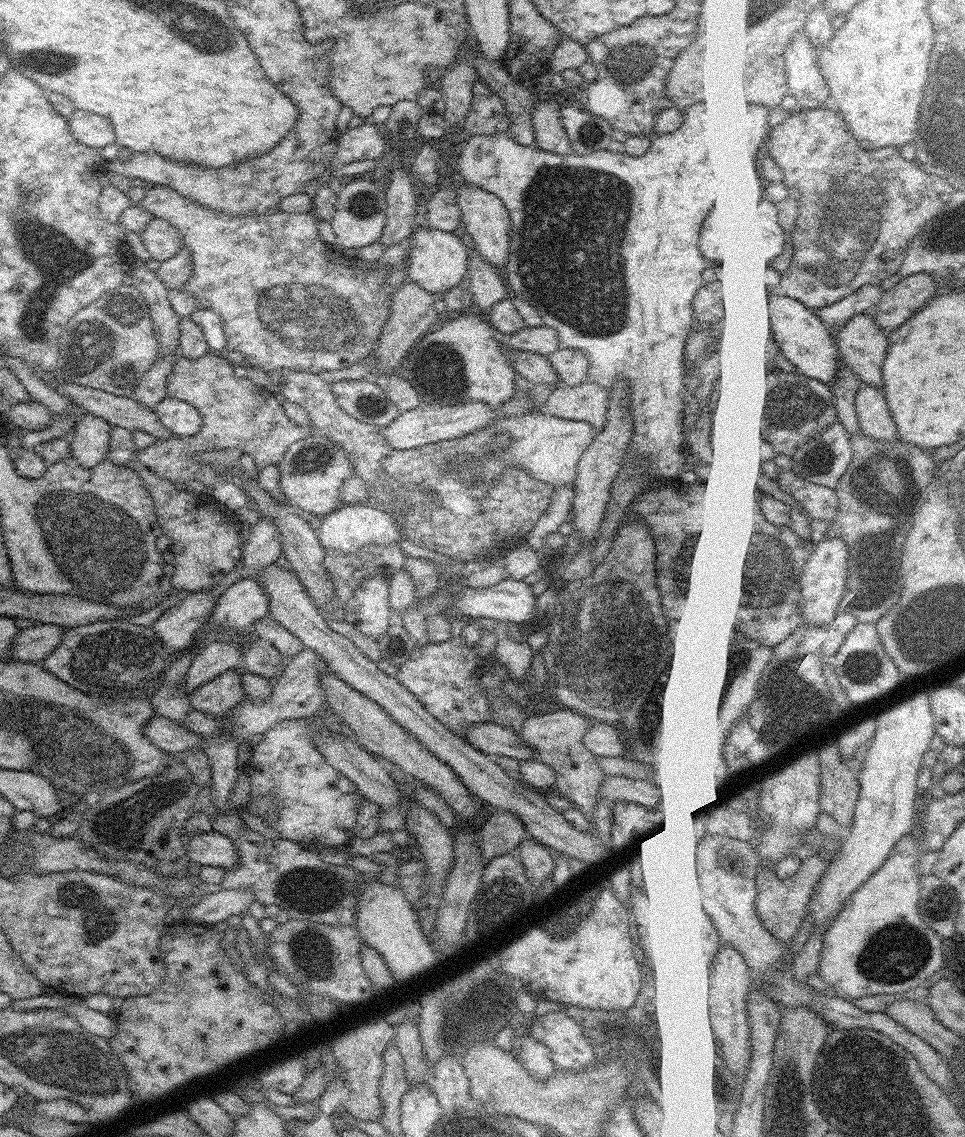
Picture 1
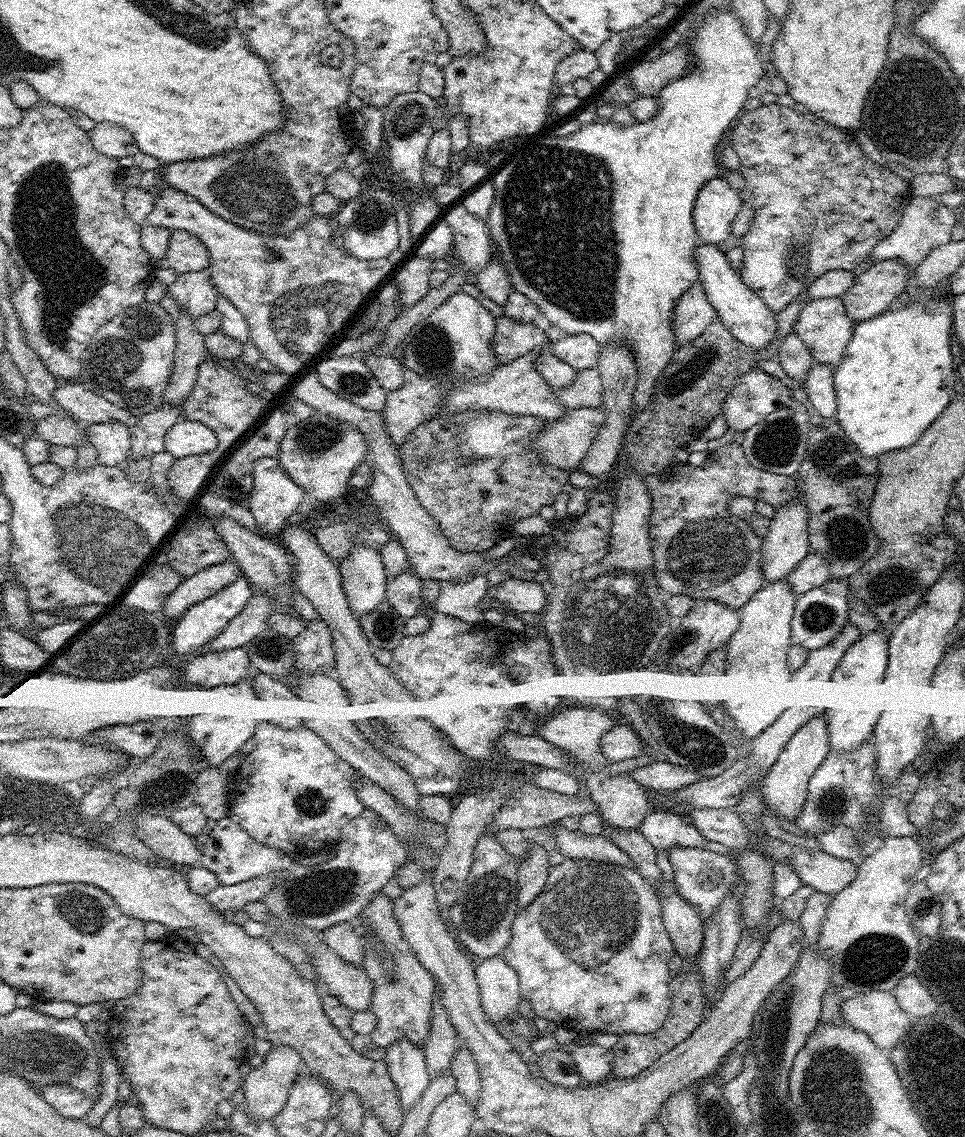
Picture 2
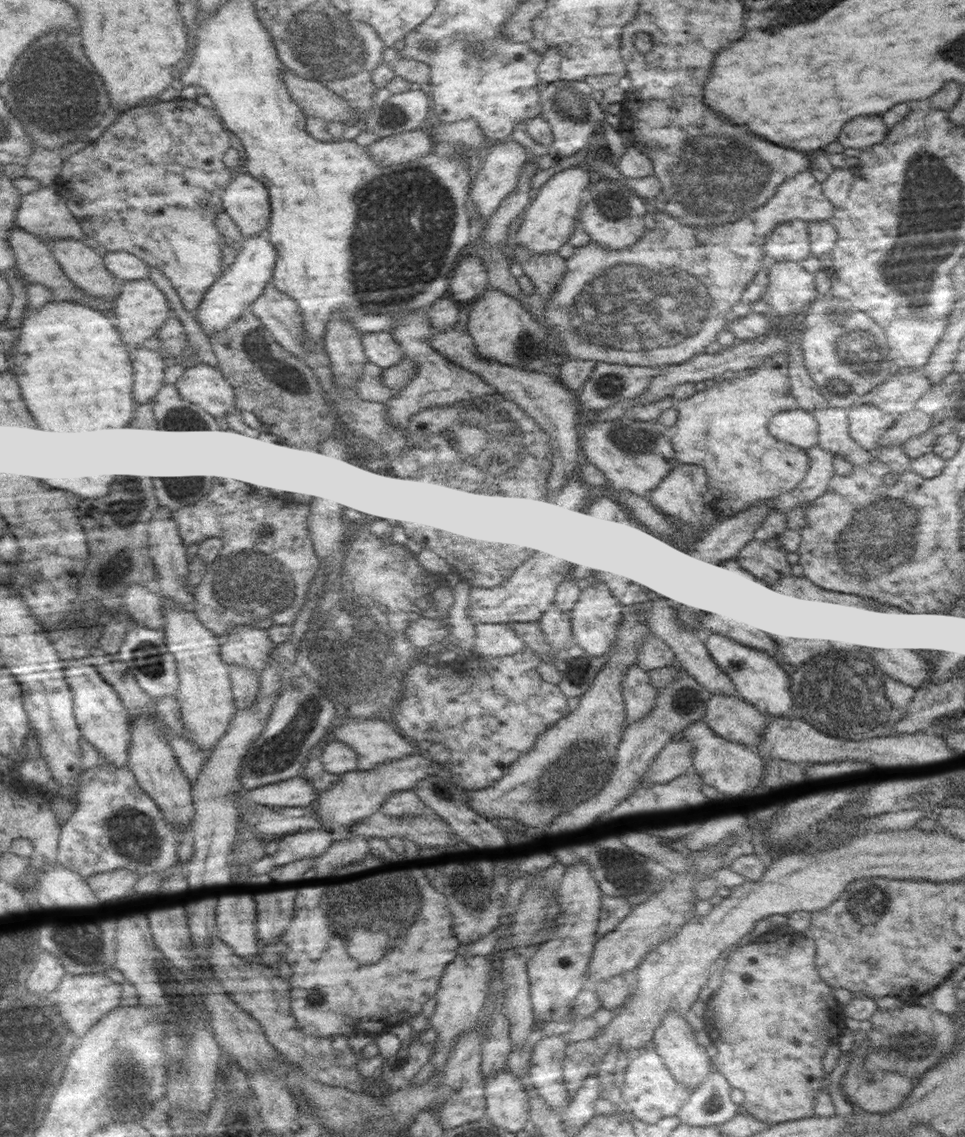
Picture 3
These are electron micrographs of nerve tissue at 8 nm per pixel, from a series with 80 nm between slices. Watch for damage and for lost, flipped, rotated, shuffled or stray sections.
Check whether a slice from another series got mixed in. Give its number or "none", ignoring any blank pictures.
none

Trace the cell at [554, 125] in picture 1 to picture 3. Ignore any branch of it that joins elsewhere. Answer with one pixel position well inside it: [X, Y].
[395, 150]

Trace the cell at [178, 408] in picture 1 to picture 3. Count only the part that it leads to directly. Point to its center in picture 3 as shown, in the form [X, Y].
[798, 428]

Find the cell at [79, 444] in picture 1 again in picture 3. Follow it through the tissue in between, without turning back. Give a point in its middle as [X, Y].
[868, 424]

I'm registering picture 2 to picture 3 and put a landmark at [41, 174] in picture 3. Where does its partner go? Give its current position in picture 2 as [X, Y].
[923, 190]

